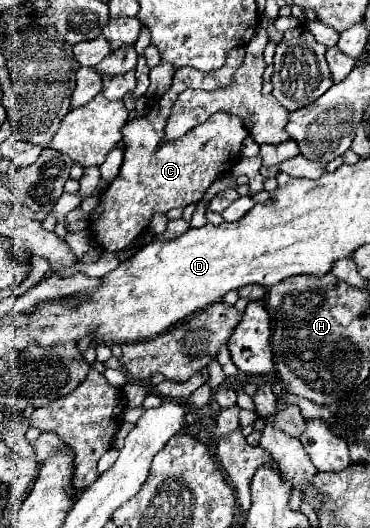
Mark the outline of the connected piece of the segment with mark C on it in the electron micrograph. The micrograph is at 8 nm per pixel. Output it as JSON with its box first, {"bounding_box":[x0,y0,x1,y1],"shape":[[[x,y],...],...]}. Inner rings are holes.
{"bounding_box":[92,47,248,251],"shape":[[[244,47],[232,49],[224,67],[218,71],[198,71],[192,67],[180,67],[174,73],[170,89],[156,99],[148,113],[134,117],[120,131],[124,137],[124,163],[118,177],[108,185],[100,197],[100,213],[92,221],[92,231],[96,243],[106,251],[120,251],[128,247],[150,223],[154,213],[168,213],[174,207],[186,207],[198,203],[210,183],[224,173],[230,173],[236,161],[240,161],[240,147],[248,135],[242,119],[238,115],[218,111],[206,123],[194,127],[184,137],[176,141],[164,141],[164,125],[172,107],[172,101],[188,87],[196,89],[220,89],[234,81],[236,69],[244,61]]]}

